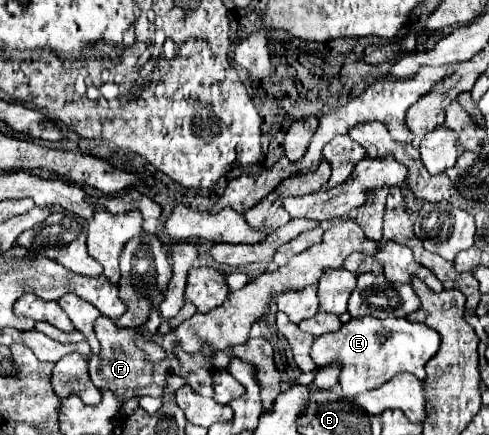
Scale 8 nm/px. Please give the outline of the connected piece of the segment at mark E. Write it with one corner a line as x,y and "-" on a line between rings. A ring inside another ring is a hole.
352,318
342,324
338,334
322,334
312,344
310,356
316,366
342,362
340,386
346,398
372,390
400,372
410,372
420,380
426,378
424,364
438,352
440,346
438,332
428,326
408,322
406,318
386,318
380,328
384,328
384,332
378,332
378,318

